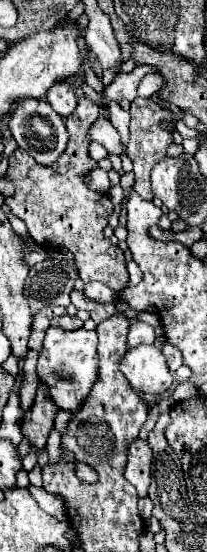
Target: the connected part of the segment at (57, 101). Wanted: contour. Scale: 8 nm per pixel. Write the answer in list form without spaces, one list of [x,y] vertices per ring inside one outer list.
[[[66,80],[56,82],[56,84],[48,90],[46,100],[50,102],[50,106],[52,106],[60,116],[68,116],[68,114],[72,114],[74,108],[76,108],[74,88],[72,88]]]

